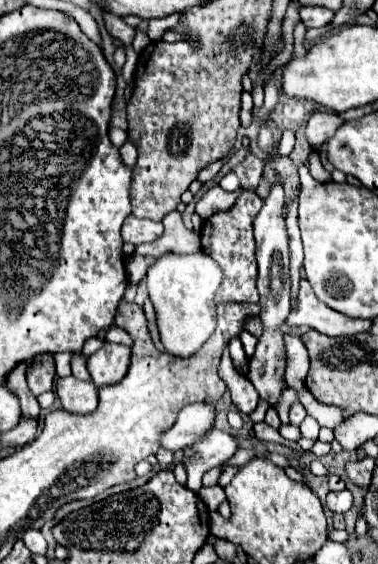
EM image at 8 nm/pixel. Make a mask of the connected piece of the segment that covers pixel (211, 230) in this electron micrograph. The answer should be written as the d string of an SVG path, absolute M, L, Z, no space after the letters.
M244 190L234 208L228 212L220 212L204 222L202 228L202 250L218 262L222 268L222 286L214 296L216 302L258 302L256 292L256 243L253 234L253 222L262 208L262 198L258 198L252 190Z

